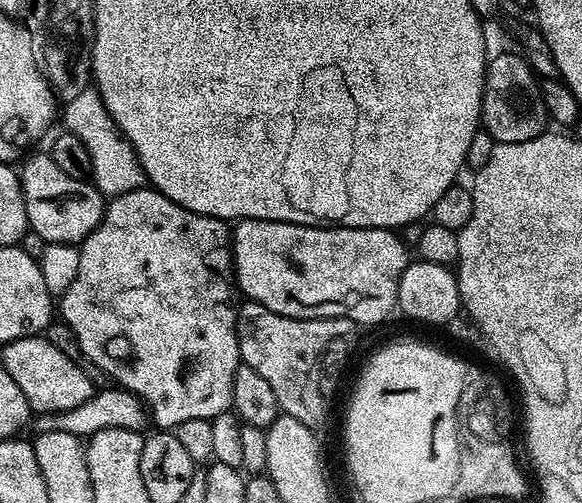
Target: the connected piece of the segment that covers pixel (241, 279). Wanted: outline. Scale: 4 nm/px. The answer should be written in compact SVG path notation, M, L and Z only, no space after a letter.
M240 219L233 227L233 279L253 303L298 319L352 319L357 325L383 323L396 310L399 282L409 262L408 244L386 227L340 227Z

